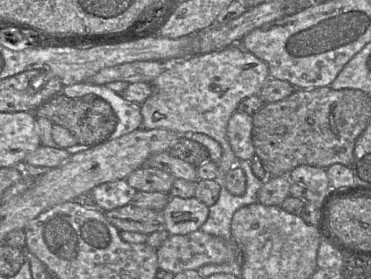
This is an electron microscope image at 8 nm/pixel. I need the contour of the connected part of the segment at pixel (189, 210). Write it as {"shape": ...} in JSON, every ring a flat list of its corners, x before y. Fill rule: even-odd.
{"shape":[[170,197,163,210,164,229,169,235,185,235,197,230,206,222,209,207,195,197]]}

